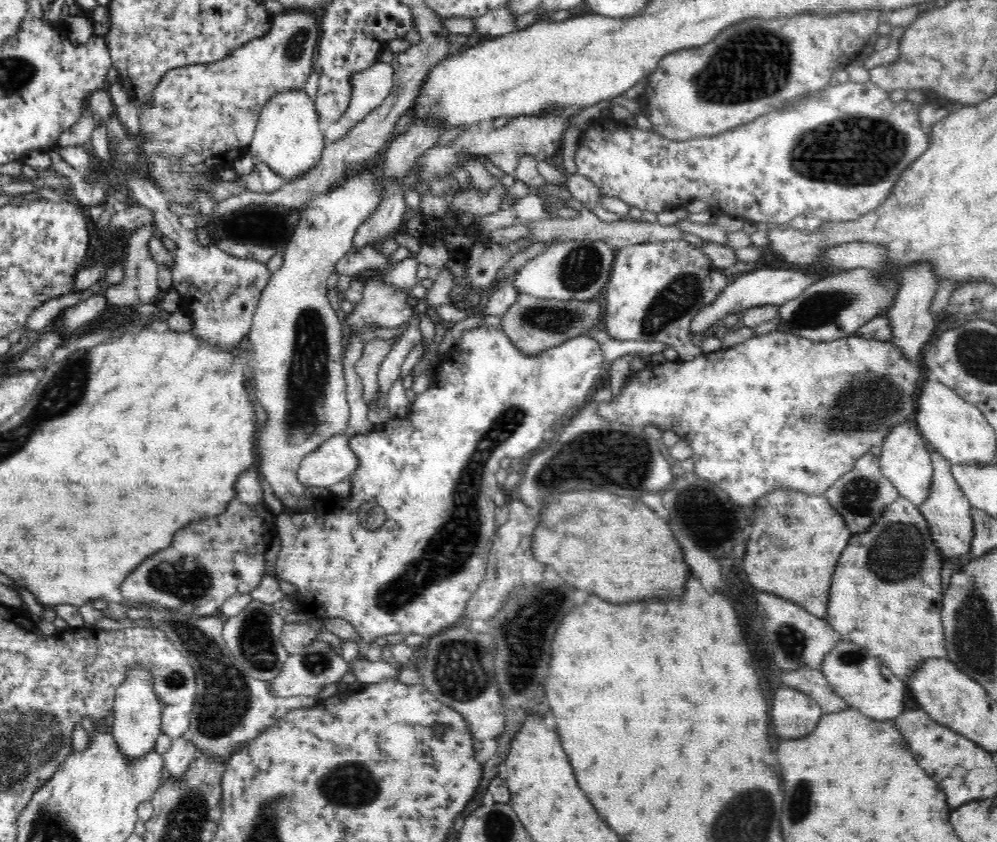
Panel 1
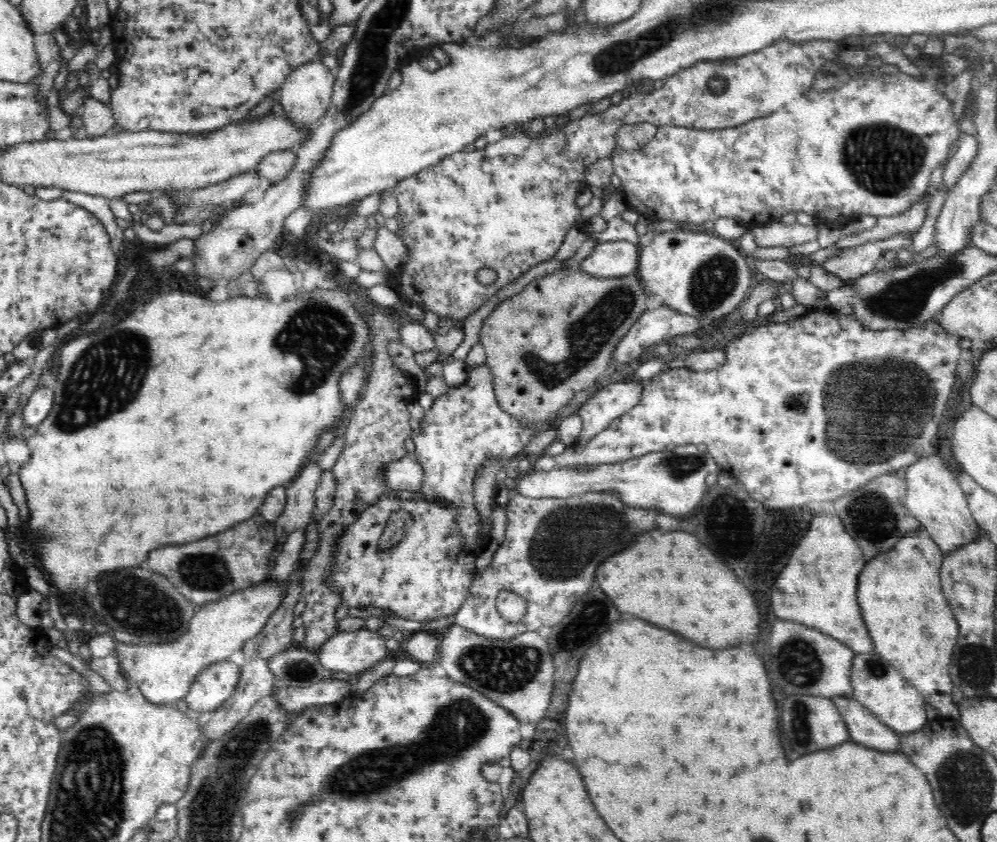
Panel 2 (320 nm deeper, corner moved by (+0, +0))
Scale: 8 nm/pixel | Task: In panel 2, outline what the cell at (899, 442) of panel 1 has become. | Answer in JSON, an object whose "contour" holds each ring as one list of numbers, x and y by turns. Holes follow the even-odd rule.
{"contour":[[937,452,910,464,907,467,904,484,908,510,921,522,921,526,930,533,944,554,976,540,979,524,970,512,968,501,955,475,944,465,944,460]]}

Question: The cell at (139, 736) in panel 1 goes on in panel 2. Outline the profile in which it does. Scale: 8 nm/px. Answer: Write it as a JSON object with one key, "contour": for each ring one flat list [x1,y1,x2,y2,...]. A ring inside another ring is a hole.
{"contour":[[268,576,255,587,234,592,234,594,219,599,216,603,197,608,195,616,189,624,188,632,180,638,164,644,129,645,116,641,114,644,116,653,114,654,120,658,119,666,122,666,122,672,127,678,130,678,130,683,136,685,138,691,142,691,144,698,152,704,176,706,178,700,185,698,190,685,205,667,227,661,235,651,242,650,246,640,254,638,264,628,271,615,282,605,285,590,287,590,285,581,280,581,279,584,278,581,272,581]]}

